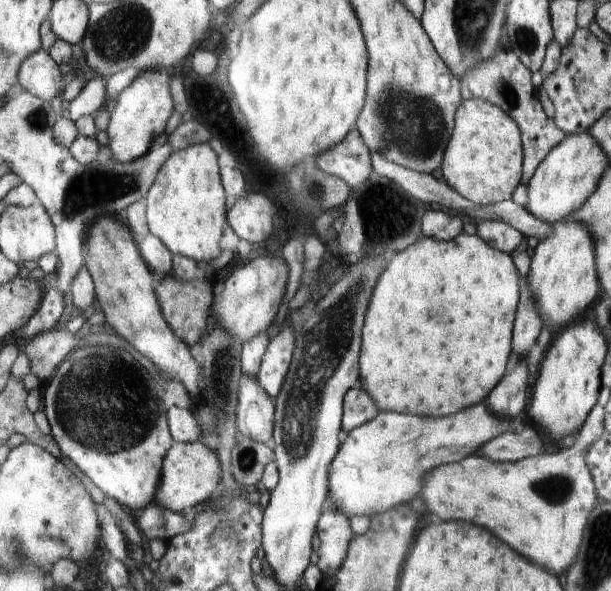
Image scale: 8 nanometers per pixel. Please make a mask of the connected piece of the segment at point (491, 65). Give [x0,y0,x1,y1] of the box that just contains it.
[463,37,568,186]

